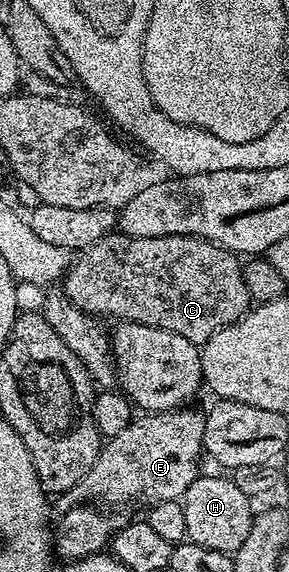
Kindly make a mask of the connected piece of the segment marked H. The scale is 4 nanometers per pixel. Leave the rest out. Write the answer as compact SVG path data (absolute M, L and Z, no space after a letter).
M199 475L193 480L191 487L187 487L183 498L183 515L187 519L188 540L194 541L199 547L209 547L211 551L221 551L232 555L237 552L239 547L243 547L243 539L247 539L253 526L255 509L249 497L243 495L243 491L239 491L239 487L235 487L235 483L228 476L205 477L205 475Z

